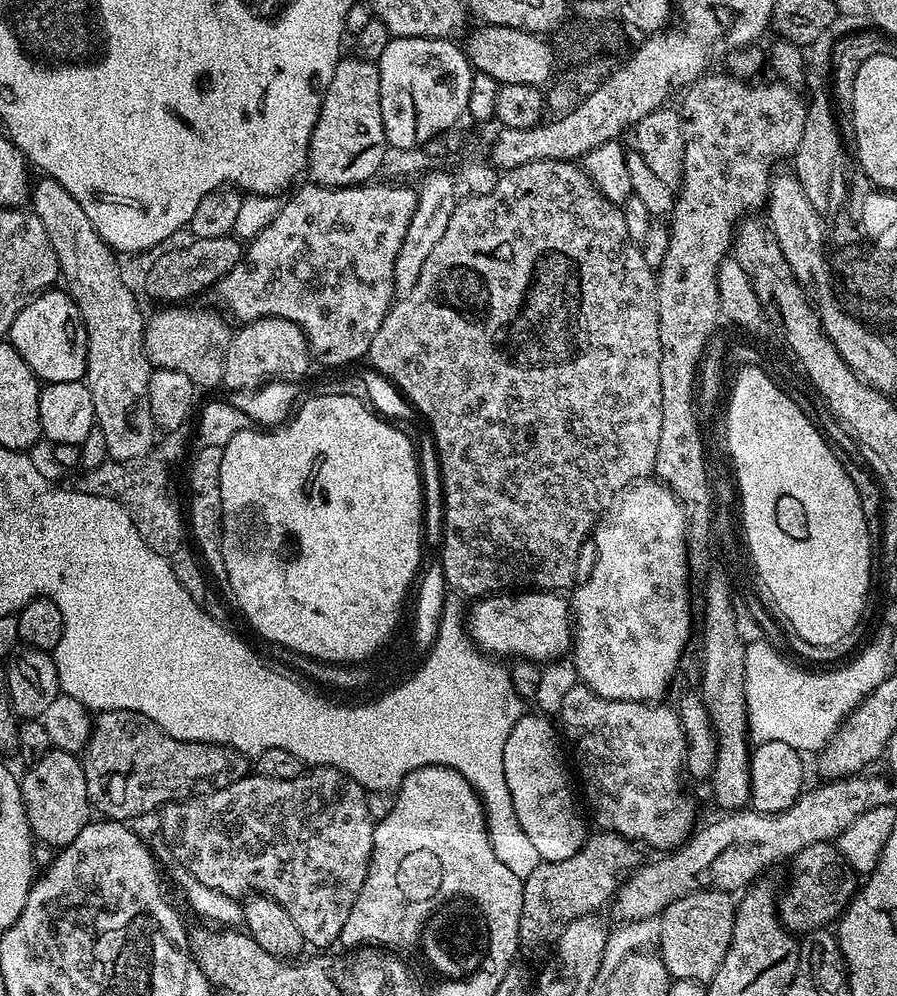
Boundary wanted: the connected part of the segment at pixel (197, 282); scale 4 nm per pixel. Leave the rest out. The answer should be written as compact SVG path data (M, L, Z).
M229 234L218 238L192 238L181 248L164 252L148 268L144 276L144 288L160 302L188 302L191 296L204 292L208 287L219 285L223 276L242 259L242 244Z

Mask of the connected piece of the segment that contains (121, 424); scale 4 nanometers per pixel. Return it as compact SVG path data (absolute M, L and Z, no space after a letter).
M40 178L37 184L35 181L30 192L30 208L42 222L50 238L50 246L54 246L63 287L75 300L84 323L88 339L86 383L90 390L90 398L94 402L96 424L102 428L103 436L106 438L108 455L116 461L130 461L147 456L158 440L158 429L150 414L148 393L154 366L144 352L146 316L145 313L140 313L140 304L136 301L131 286L124 281L119 266L116 265L117 253L97 234L94 222L86 218L86 210L82 210L82 206L74 202L74 194L70 194L70 190L66 190L66 186L62 186L57 180Z

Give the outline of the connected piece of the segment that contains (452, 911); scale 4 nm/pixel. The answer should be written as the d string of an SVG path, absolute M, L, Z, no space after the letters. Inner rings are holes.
M448 902L436 909L424 921L418 937L418 945L424 951L424 960L444 978L468 976L480 967L484 960L488 929L484 914L471 902Z

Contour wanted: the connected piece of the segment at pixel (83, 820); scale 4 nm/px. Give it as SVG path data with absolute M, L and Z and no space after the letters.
M52 748L42 759L29 767L25 776L19 777L20 793L24 803L25 821L32 827L37 841L49 844L52 850L65 848L93 819L94 809L88 801L86 774L81 757L74 752Z

